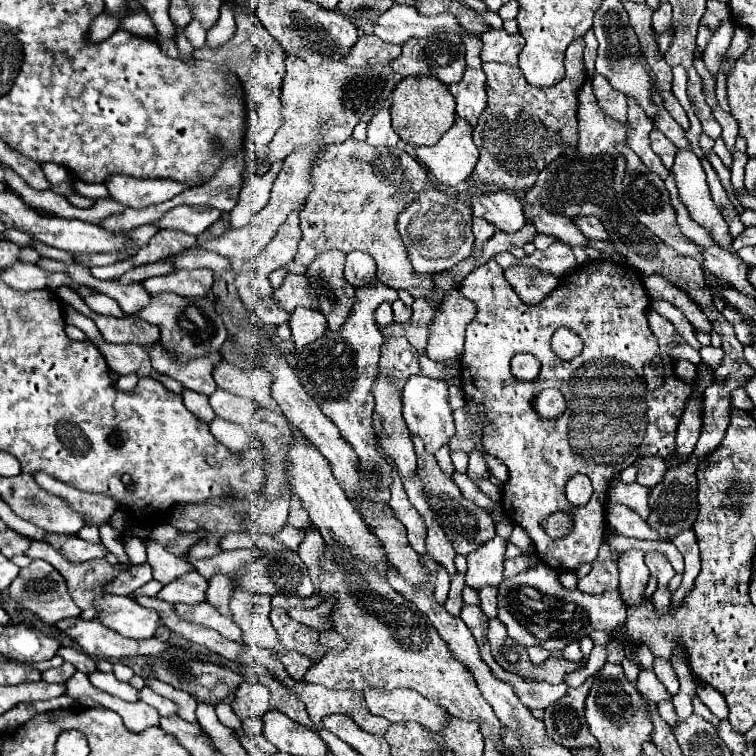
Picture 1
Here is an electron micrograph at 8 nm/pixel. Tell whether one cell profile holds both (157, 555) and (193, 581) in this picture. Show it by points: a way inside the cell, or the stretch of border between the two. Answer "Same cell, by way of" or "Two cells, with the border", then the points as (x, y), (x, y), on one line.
Two cells, with the border (164, 585), (168, 584), (169, 582), (173, 582), (173, 580), (176, 580), (179, 576), (185, 575), (188, 571), (193, 571), (194, 569)

